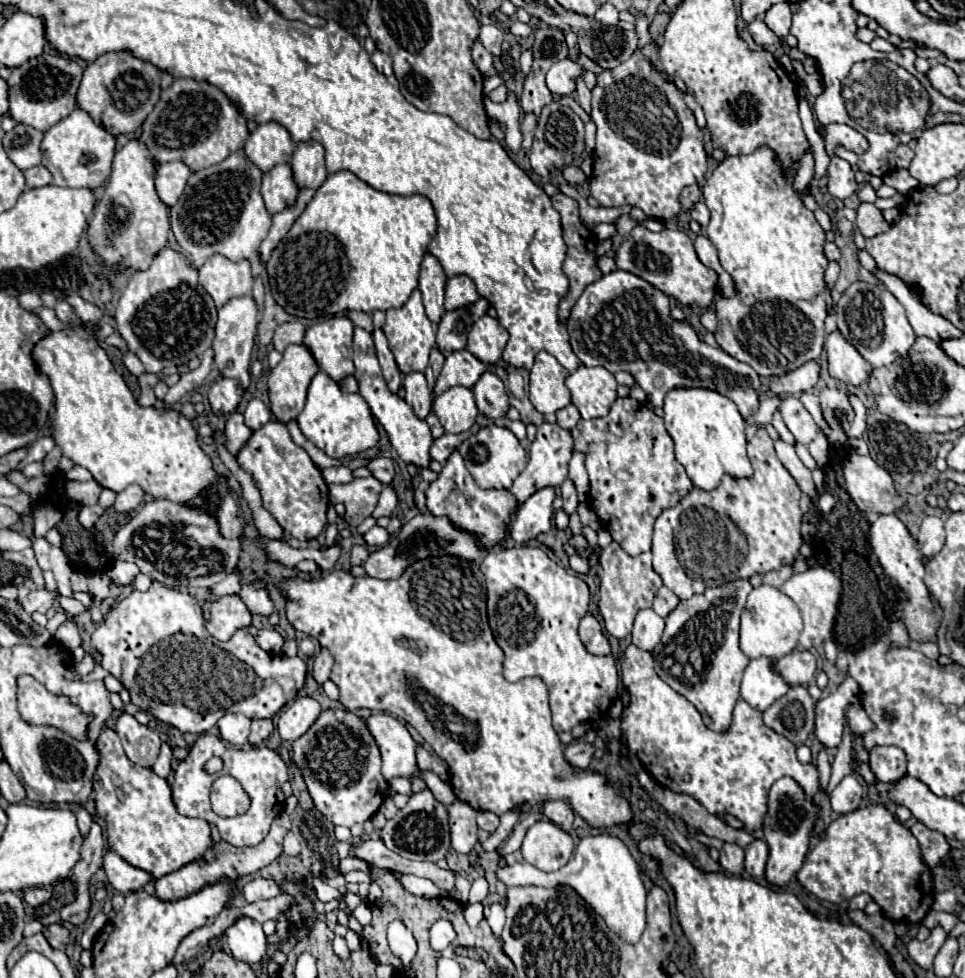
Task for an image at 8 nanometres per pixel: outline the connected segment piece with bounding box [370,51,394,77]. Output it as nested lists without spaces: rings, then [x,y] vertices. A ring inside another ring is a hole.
[[[376,51],[376,53],[372,53],[372,63],[376,65],[376,69],[380,71],[380,73],[384,73],[384,75],[392,75],[394,71],[392,71],[392,59],[390,59],[390,55],[386,55],[386,53],[382,53],[382,51]]]

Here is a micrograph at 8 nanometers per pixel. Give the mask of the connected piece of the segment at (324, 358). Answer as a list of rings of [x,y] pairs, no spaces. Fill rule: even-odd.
[[[346,315],[322,319],[306,329],[304,345],[312,351],[320,369],[326,371],[334,381],[354,373],[352,331],[354,323]]]

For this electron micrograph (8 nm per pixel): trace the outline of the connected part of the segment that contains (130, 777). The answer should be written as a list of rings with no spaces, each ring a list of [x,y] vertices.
[[[102,731],[98,737],[98,753],[100,765],[94,775],[96,811],[106,821],[108,847],[132,867],[150,873],[152,879],[160,879],[166,873],[200,859],[212,843],[208,821],[180,815],[172,805],[170,783],[158,777],[152,769],[134,765],[126,757],[116,731]]]

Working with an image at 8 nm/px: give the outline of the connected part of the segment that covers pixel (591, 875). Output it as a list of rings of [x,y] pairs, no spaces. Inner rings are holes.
[[[596,835],[596,837],[584,837],[570,863],[566,863],[562,869],[544,873],[536,867],[530,867],[528,863],[514,863],[508,867],[498,869],[498,879],[506,885],[538,885],[538,887],[556,887],[556,885],[568,885],[572,887],[614,931],[620,939],[626,943],[636,943],[646,927],[646,889],[640,879],[638,863],[630,855],[628,847],[610,835]]]

